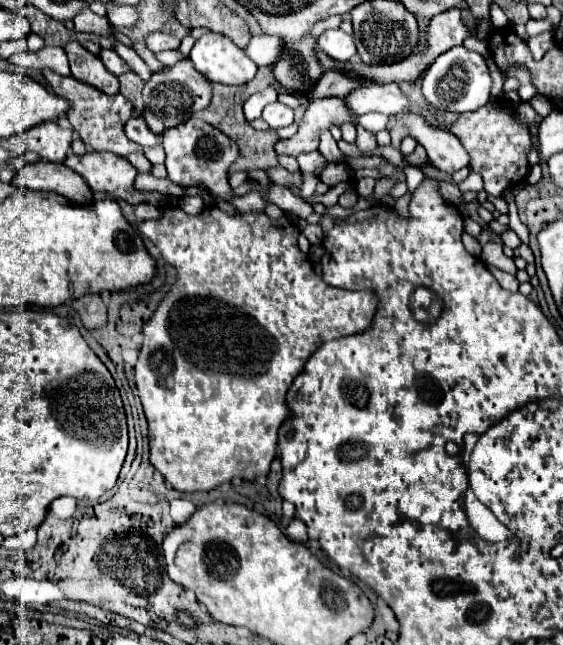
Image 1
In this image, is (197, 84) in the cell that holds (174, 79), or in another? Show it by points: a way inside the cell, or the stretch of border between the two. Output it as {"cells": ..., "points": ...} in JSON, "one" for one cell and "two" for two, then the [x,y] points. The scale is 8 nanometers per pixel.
{"cells":"one","points":[[186,75]]}

